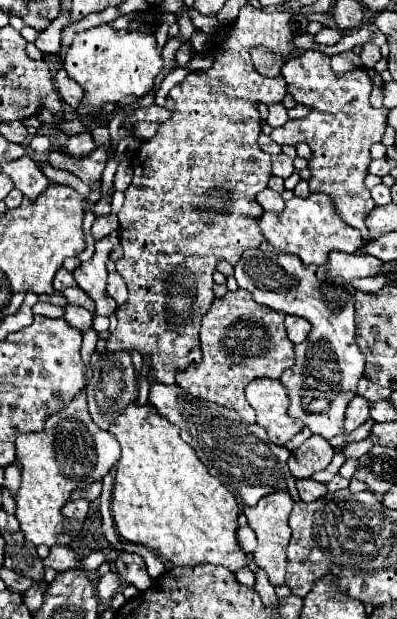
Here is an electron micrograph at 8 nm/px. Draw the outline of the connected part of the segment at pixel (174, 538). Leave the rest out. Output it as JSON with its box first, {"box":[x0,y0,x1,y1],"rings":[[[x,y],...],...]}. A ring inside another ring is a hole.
{"box":[108,403,248,571],"rings":[[[136,403],[128,405],[128,409],[110,425],[108,429],[122,447],[122,457],[116,467],[116,481],[112,491],[112,517],[118,533],[130,541],[156,551],[162,559],[176,567],[196,567],[202,563],[222,565],[230,571],[240,571],[248,567],[248,553],[240,547],[236,537],[238,531],[238,501],[234,493],[220,483],[220,479],[212,477],[202,461],[196,457],[192,447],[180,439],[174,425],[168,425],[164,417],[156,413],[156,409],[148,409],[148,405],[138,407]]]}

